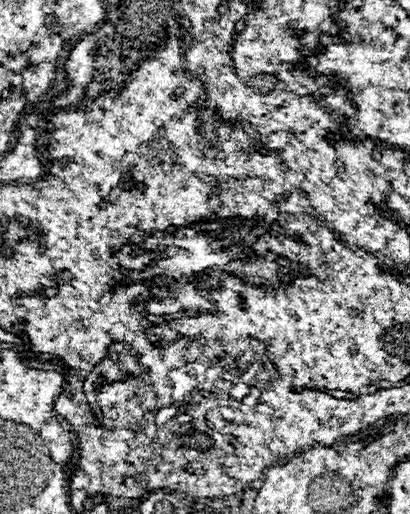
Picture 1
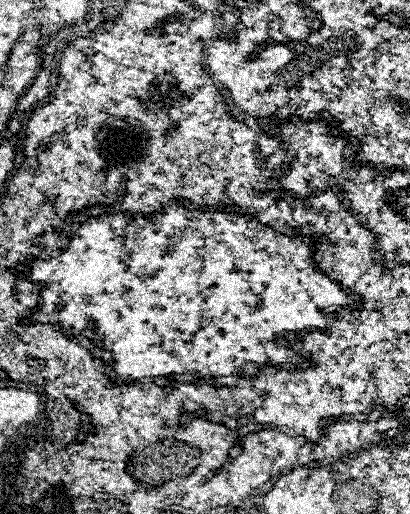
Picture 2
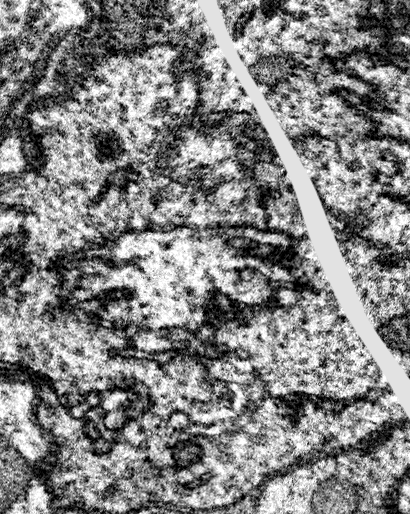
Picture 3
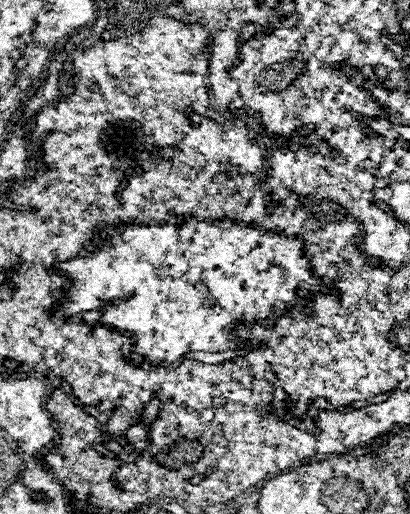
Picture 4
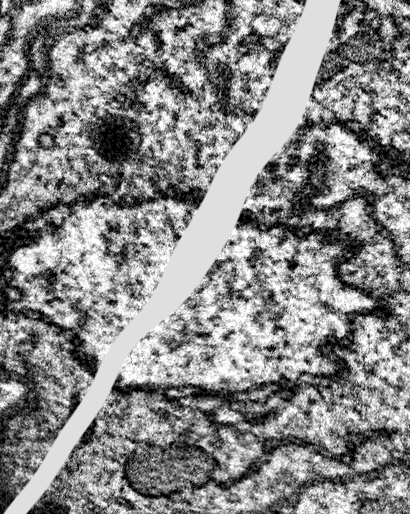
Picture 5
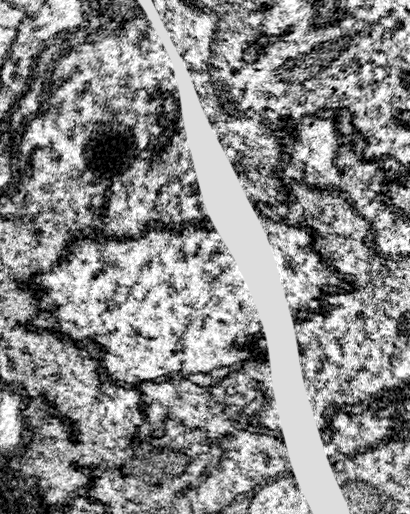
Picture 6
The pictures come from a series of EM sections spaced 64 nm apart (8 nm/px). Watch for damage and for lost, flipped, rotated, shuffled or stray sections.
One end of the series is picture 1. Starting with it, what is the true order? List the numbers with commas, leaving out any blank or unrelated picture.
1, 3, 4, 6, 2, 5

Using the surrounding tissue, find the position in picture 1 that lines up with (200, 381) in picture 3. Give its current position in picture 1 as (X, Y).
(210, 373)

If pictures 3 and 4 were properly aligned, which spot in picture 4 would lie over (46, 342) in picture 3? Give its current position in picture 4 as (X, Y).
(61, 337)

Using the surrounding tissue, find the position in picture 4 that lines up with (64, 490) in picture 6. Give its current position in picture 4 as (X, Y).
(89, 482)

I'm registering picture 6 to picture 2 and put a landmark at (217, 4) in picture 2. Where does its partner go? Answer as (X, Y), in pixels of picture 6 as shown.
(221, 5)

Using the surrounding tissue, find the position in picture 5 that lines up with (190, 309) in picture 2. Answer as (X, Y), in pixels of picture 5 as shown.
(212, 315)

